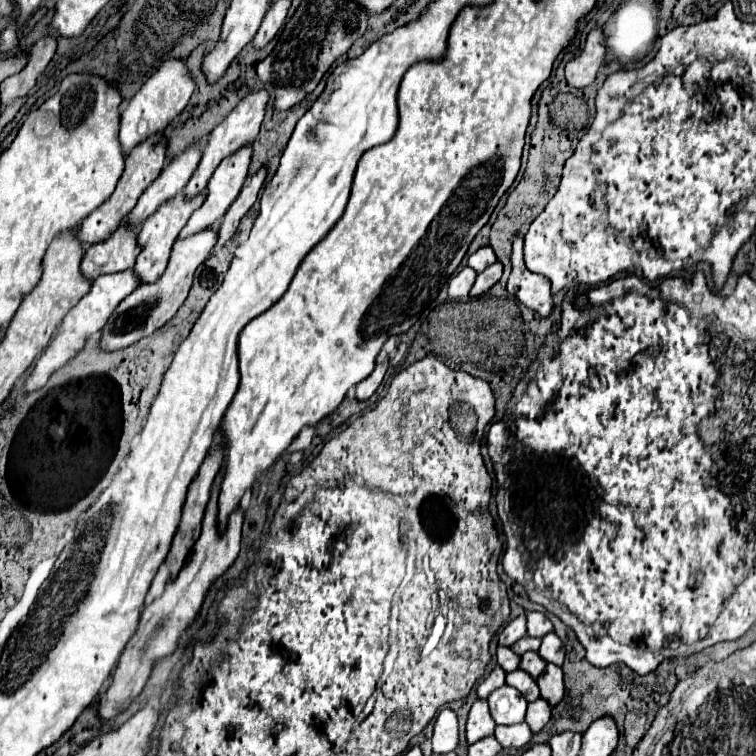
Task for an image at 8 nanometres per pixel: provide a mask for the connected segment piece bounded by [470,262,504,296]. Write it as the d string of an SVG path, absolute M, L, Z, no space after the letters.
M494 262L494 264L488 266L484 272L480 272L478 278L476 278L476 282L474 282L474 286L472 286L472 290L470 290L470 296L480 296L480 294L484 294L486 290L490 290L490 288L500 280L502 268L504 268L502 262Z

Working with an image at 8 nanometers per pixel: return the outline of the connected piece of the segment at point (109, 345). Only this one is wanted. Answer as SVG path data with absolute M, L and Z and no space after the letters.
M208 228L200 234L194 234L186 240L176 240L172 254L170 254L170 262L166 272L160 276L158 282L154 284L140 284L128 298L124 298L120 302L120 306L112 312L112 318L108 318L104 330L102 330L102 338L100 338L100 348L102 350L120 350L120 348L128 348L134 342L142 340L144 334L152 334L154 330L158 330L160 326L164 326L182 306L182 302L188 296L188 290L192 286L192 278L196 268L210 256L212 248L216 242L216 232L214 228Z

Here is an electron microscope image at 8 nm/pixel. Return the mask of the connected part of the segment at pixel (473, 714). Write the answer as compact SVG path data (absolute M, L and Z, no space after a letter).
M478 698L472 704L472 710L468 714L468 724L466 724L468 744L478 742L480 738L492 736L494 728L496 728L496 722L492 722L492 714L488 710L488 702L484 698Z

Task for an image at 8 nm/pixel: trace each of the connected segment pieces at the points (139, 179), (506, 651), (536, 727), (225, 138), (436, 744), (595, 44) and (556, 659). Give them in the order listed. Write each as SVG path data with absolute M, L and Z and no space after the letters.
M152 136L148 138L146 142L142 142L140 146L136 146L128 156L126 156L126 166L124 166L124 172L122 172L122 178L118 180L118 186L114 190L114 194L102 204L98 206L98 210L94 210L78 228L78 234L76 238L80 240L80 244L84 248L92 246L92 244L98 244L102 240L108 240L112 236L112 232L116 232L122 224L122 220L130 214L130 210L136 206L138 198L142 196L142 192L148 188L148 184L154 182L154 178L162 172L164 168L164 148L166 148L166 142L164 138L158 138L158 136Z
M498 646L498 664L506 670L506 672L512 672L512 670L516 670L518 666L520 666L520 656L512 650L512 648L508 648L508 646Z
M538 698L536 702L532 702L528 706L528 712L526 712L526 722L528 722L530 730L532 732L540 732L548 724L550 714L552 714L552 706L550 706L548 700Z
M266 90L250 92L250 94L240 102L240 106L236 106L236 108L208 134L208 144L204 146L202 160L200 160L198 168L194 170L190 182L188 182L186 188L184 188L184 196L186 196L188 200L194 198L194 196L198 196L198 194L206 188L212 172L216 170L216 166L218 166L226 156L234 154L236 150L240 150L240 148L244 148L244 146L250 146L250 144L256 140L256 136L258 136L258 132L260 132L260 124L262 124L262 120L264 120L264 108L266 108L266 104L268 104L268 98L270 98L270 96L268 96Z
M444 708L434 724L432 748L436 754L452 752L458 746L458 718L452 708Z
M596 26L590 30L586 36L584 50L576 54L568 64L566 64L566 80L574 88L584 88L594 82L598 68L602 66L606 54L604 46L604 30L602 26Z
M550 632L542 638L542 646L540 646L538 654L546 662L552 662L552 664L558 664L558 666L562 666L562 662L564 662L564 646L554 632Z

